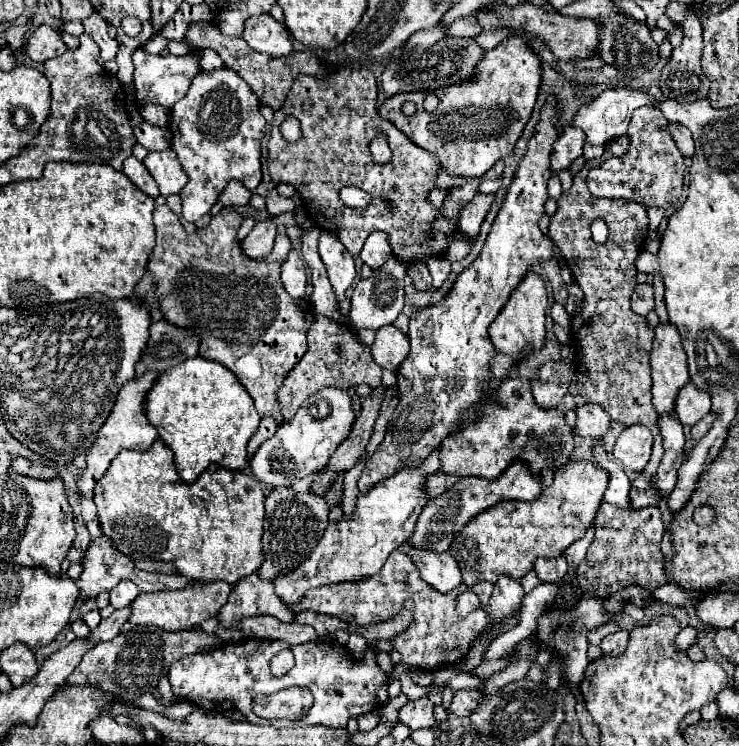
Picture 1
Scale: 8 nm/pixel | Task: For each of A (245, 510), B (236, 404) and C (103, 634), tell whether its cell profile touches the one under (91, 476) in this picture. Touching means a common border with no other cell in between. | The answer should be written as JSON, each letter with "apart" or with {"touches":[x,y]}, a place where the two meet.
{"A":{"touches":[114,458]},"B":{"touches":[145,410]},"C":"apart"}

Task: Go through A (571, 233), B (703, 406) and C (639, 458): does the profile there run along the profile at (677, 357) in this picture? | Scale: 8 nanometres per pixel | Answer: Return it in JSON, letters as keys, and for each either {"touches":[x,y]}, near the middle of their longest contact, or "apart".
{"A":{"touches":[651,376]},"B":{"touches":[676,396]},"C":"apart"}

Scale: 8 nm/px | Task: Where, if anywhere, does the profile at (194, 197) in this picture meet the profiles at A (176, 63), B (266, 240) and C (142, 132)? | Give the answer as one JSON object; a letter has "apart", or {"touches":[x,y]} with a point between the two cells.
{"A":{"touches":[186,91]},"B":"apart","C":{"touches":[171,136]}}

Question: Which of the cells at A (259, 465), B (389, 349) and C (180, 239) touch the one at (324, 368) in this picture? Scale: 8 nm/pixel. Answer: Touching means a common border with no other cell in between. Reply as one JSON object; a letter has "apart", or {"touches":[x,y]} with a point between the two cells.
{"A":{"touches":[312,395]},"B":{"touches":[374,360]},"C":{"touches":[290,370]}}

